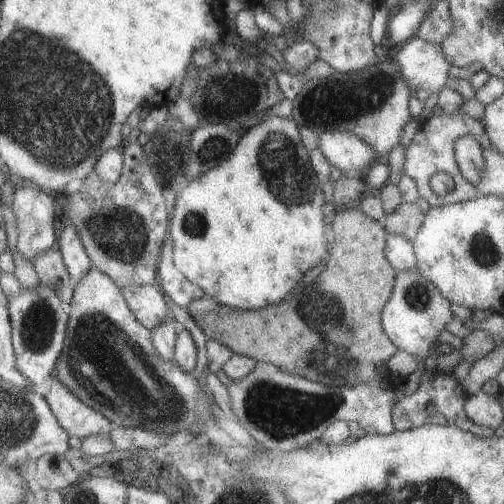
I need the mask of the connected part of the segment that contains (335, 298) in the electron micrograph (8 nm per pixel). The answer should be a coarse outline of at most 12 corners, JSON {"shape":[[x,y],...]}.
{"shape":[[334,211],[314,288],[186,310],[235,355],[325,385],[382,376],[387,232]]}

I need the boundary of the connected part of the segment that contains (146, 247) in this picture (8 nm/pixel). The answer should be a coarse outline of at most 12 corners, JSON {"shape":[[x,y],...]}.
{"shape":[[129,143],[115,182],[68,196],[91,268],[157,284],[168,236],[153,158]]}

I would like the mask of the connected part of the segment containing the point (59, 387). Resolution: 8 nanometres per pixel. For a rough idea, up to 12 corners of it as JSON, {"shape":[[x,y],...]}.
{"shape":[[51,375],[45,395],[58,424],[83,439],[114,426]]}

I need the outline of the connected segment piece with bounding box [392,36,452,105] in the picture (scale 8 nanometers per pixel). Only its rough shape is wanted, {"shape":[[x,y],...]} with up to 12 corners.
{"shape":[[413,36],[392,61],[435,104],[452,65],[441,44]]}

